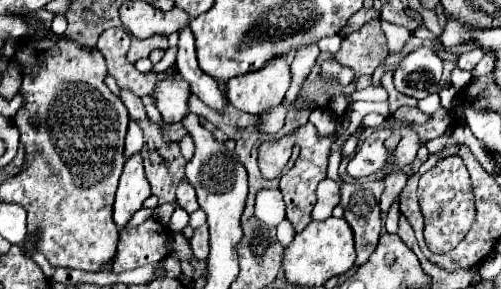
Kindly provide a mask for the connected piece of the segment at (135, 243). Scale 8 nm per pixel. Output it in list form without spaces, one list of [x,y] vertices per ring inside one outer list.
[[[148,218],[136,228],[122,230],[112,270],[124,272],[148,262],[160,262],[168,254],[166,236],[168,230],[154,218]]]

